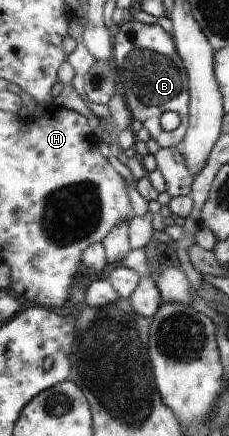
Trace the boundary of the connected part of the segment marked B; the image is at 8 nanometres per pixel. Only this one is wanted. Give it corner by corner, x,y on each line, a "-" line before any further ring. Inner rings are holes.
127,17
115,28
112,44
116,92
127,99
131,120
139,121
161,148
179,149
188,132
189,91
184,61
179,59
173,39
157,24
141,25
-
167,111
174,111
181,118
181,125
168,133
160,125
160,117

